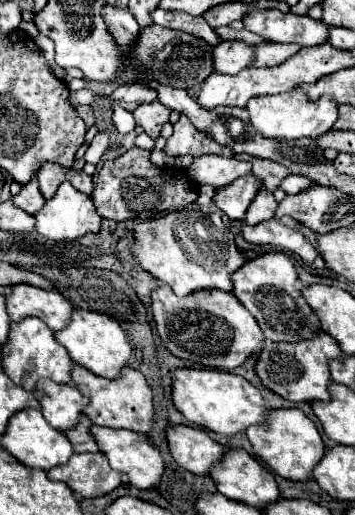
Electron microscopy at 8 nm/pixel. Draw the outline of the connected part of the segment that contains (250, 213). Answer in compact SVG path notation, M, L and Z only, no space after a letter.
M261 189L245 213L245 223L257 225L261 221L269 221L269 219L273 219L275 209L277 209L277 201L275 201L273 193L267 189Z

